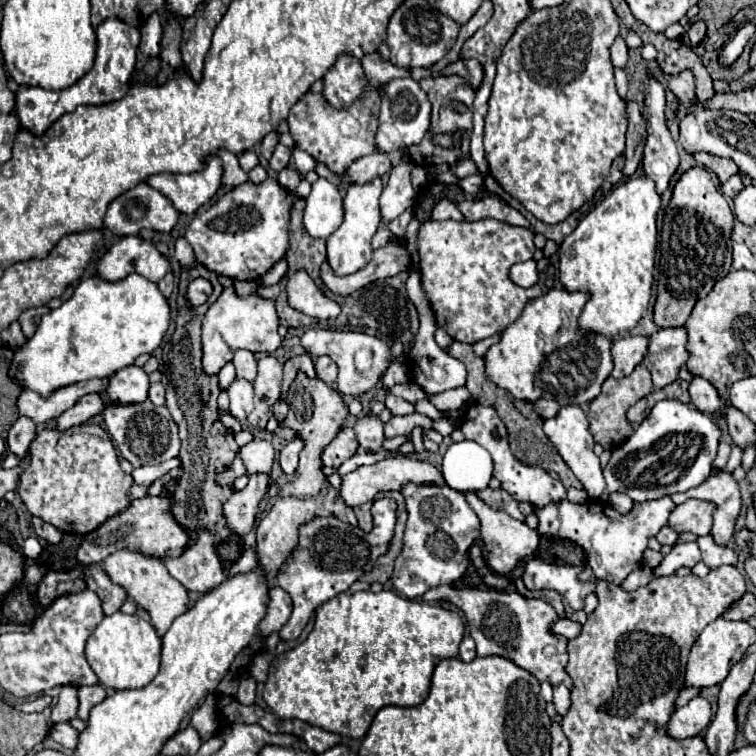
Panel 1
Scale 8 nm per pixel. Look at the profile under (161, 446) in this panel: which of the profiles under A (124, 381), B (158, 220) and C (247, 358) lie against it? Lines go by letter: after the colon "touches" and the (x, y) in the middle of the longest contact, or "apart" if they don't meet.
A: touches (125, 405)
B: apart
C: apart

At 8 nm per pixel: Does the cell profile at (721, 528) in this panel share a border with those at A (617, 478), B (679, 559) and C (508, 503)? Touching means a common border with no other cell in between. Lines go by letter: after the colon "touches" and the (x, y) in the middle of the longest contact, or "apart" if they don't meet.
A: touches (692, 487)
B: apart
C: apart

